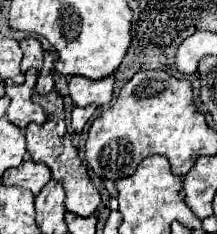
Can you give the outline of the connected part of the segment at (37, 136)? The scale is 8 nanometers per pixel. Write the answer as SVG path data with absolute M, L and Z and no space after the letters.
M47 120L44 125L34 125L34 123L30 123L30 125L26 127L26 149L28 149L30 157L32 157L32 161L48 165L50 171L52 171L52 179L56 179L56 181L64 187L64 191L66 191L66 201L64 201L66 209L68 209L70 213L80 215L80 217L90 217L90 215L96 213L102 197L100 197L98 189L94 187L94 183L92 183L90 175L88 175L86 165L80 161L78 151L76 151L76 147L72 145L70 135L68 135L68 133L60 135L55 129L54 122L54 120Z

